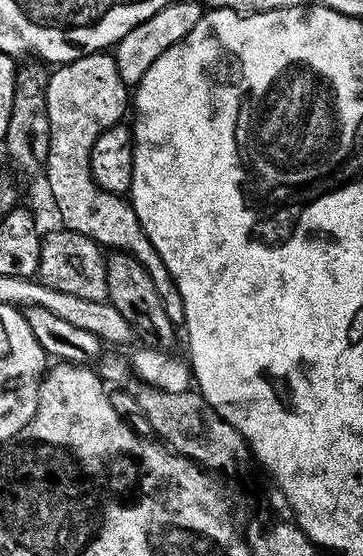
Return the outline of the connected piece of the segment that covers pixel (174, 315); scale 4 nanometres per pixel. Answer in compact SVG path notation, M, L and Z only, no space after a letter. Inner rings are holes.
M98 52L58 65L50 73L45 99L49 117L49 155L43 165L47 180L51 180L48 197L56 209L60 225L87 236L102 247L134 254L139 264L147 268L151 280L155 280L155 288L159 288L169 319L175 324L184 323L179 288L175 288L171 272L167 272L167 264L163 264L159 252L155 252L147 232L143 232L139 216L135 216L132 205L122 195L101 188L93 179L89 167L95 140L103 136L107 128L118 125L124 119L121 117L125 109L127 114L131 106L131 90L119 76L116 57L109 52Z

